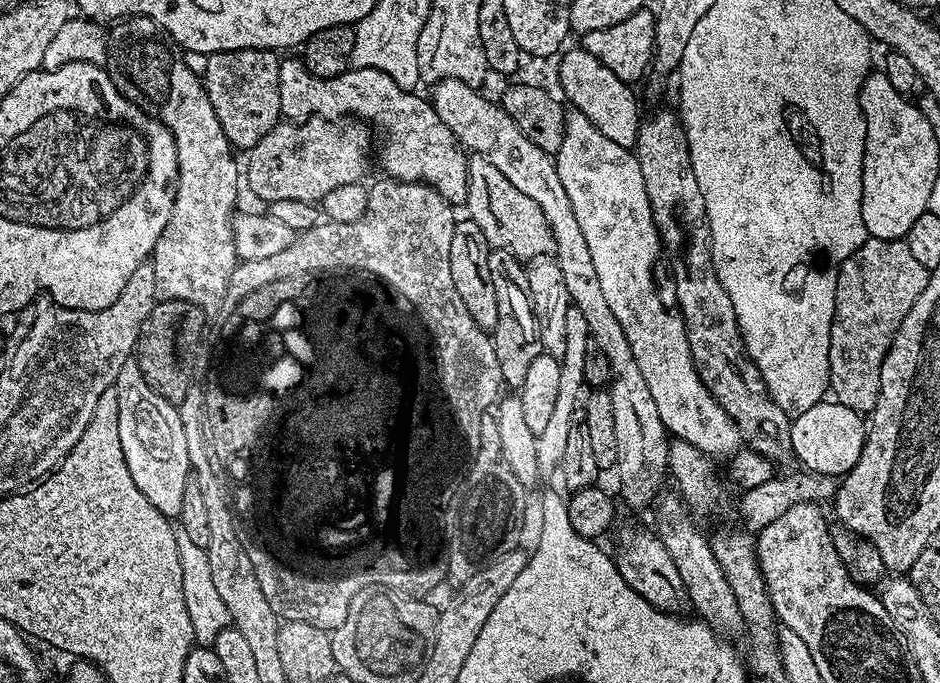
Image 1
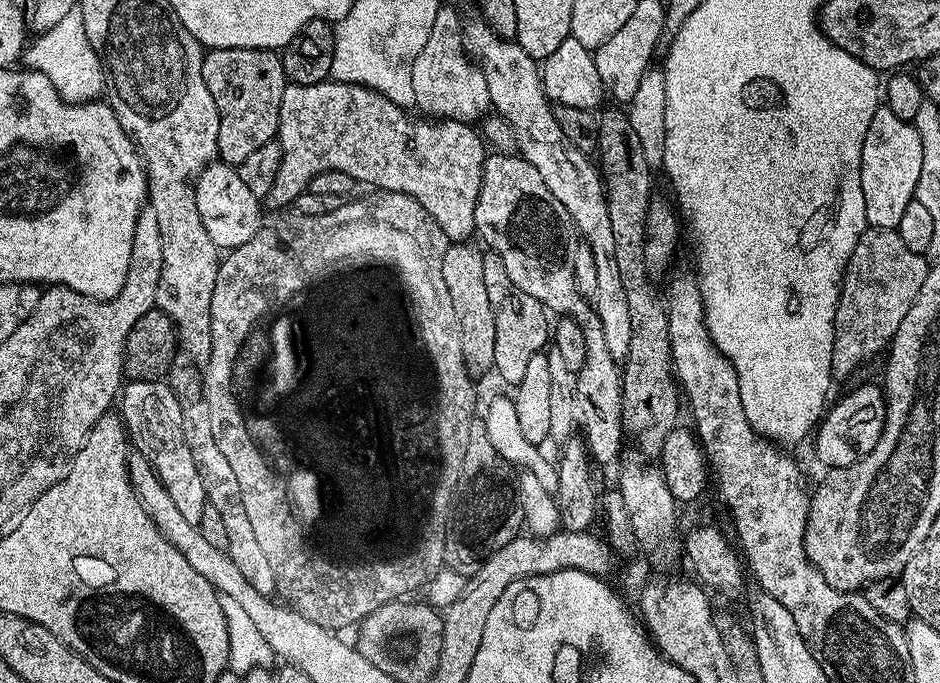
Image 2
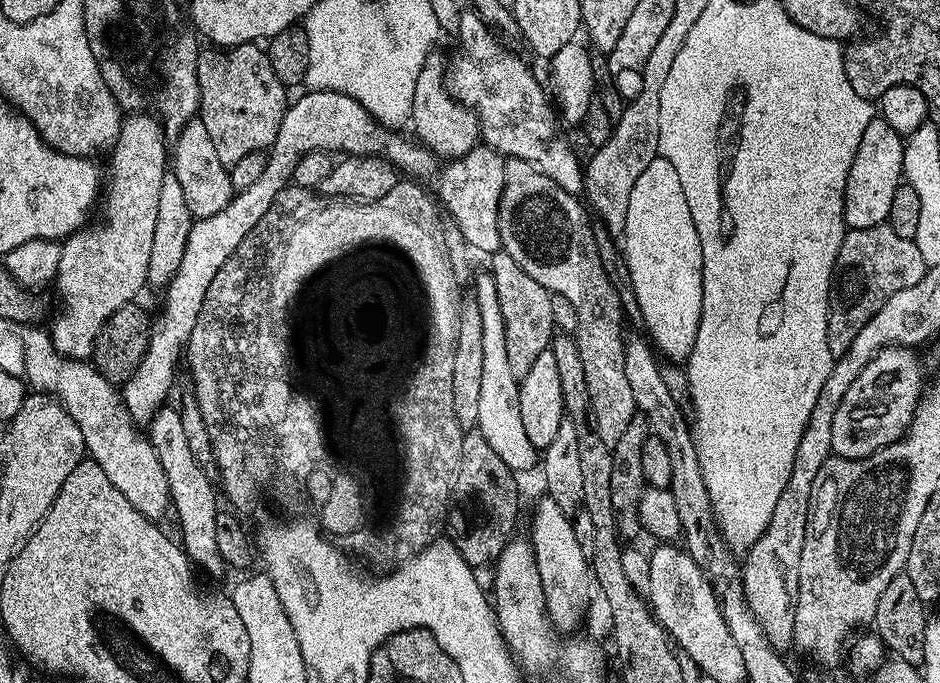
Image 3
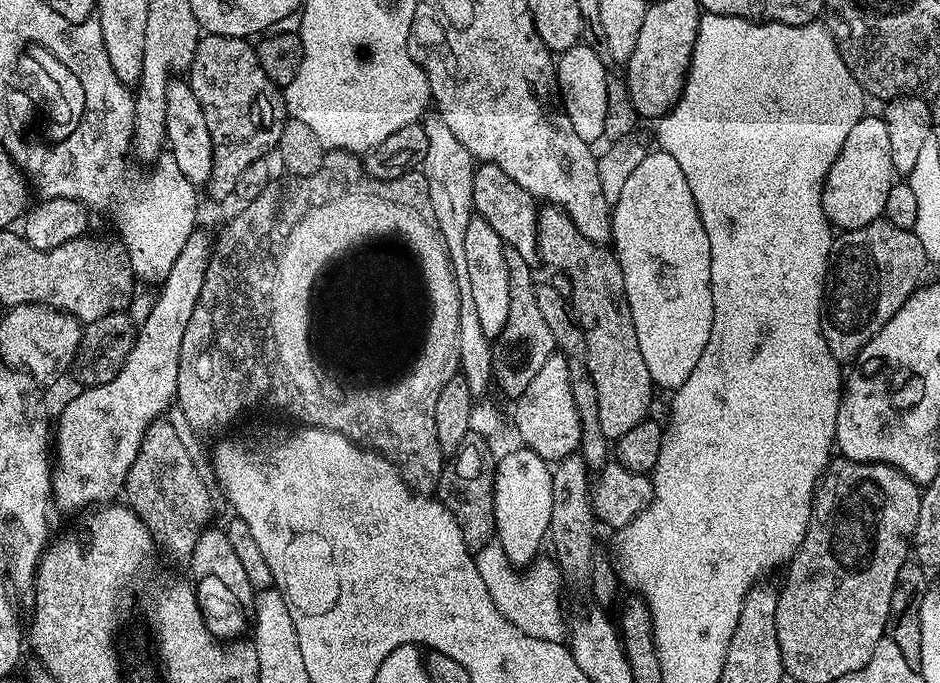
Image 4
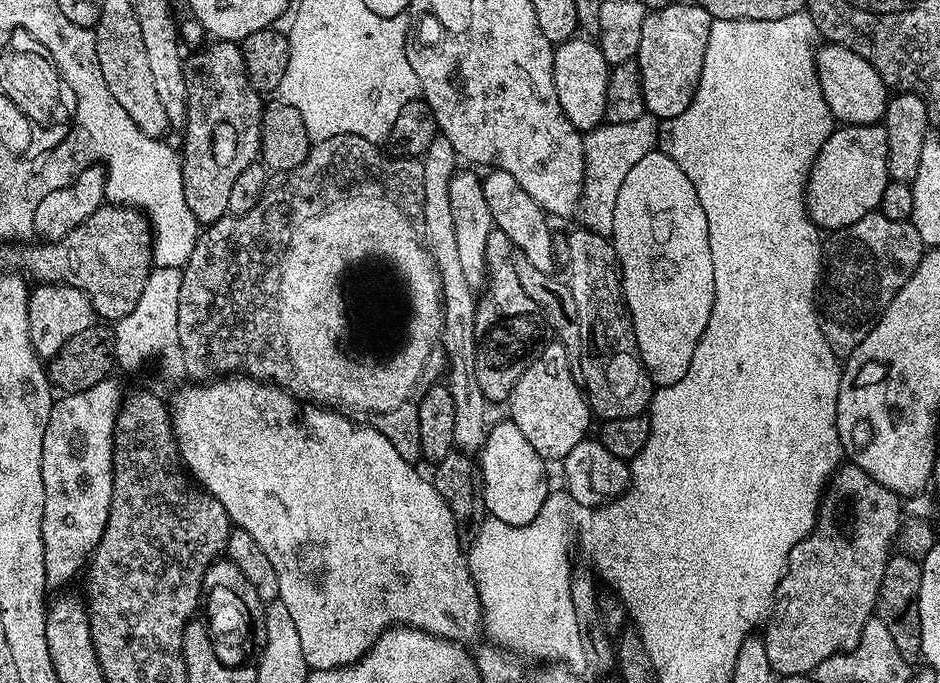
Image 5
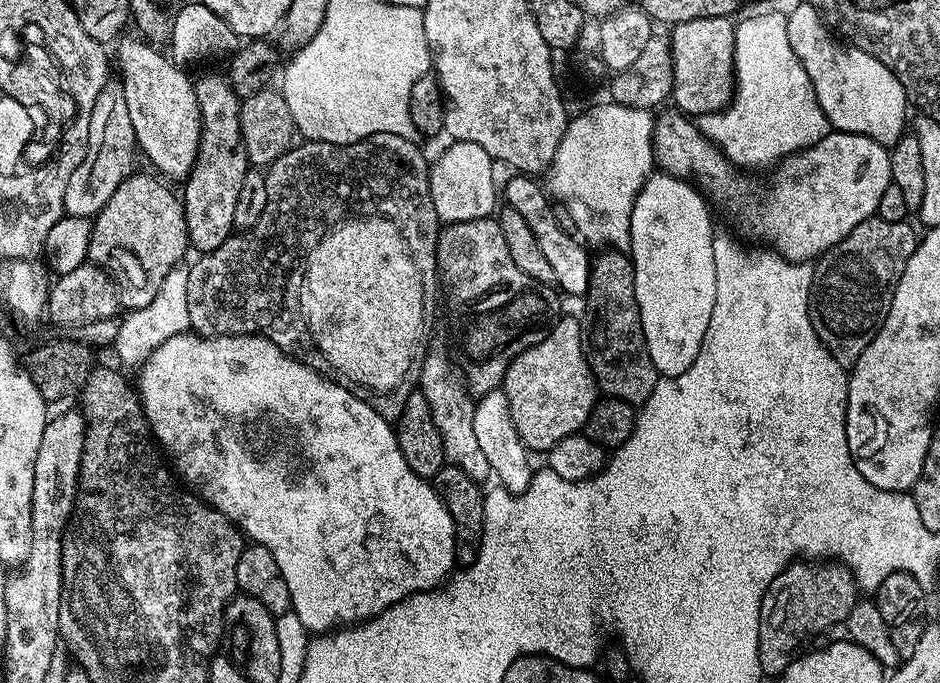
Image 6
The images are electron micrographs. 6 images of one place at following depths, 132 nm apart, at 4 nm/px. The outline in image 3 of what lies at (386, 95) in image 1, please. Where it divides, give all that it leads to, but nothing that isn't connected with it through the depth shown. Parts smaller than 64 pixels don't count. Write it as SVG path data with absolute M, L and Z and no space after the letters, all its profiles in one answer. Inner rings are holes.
M308 90L303 94L305 96L298 97L293 104L291 101L285 107L282 126L278 126L278 134L267 153L266 170L262 170L254 186L236 192L228 205L218 210L218 214L193 219L190 238L186 238L186 254L182 254L182 262L163 293L164 317L153 323L148 352L138 370L122 385L124 404L137 425L147 425L159 408L165 407L167 400L164 399L171 394L172 383L176 380L176 363L179 360L181 363L182 349L194 330L194 322L198 322L198 314L202 310L206 290L210 282L214 282L214 274L218 274L218 270L226 266L226 258L242 246L242 238L246 238L246 234L262 222L278 194L293 179L293 172L303 156L311 152L380 156L383 160L389 160L397 173L404 175L405 172L408 178L426 175L428 167L434 163L432 153L423 144L411 139L408 141L400 136L404 134L380 124L354 98L341 92ZM487 146L470 149L464 156L449 160L440 172L440 200L443 211L452 215L451 223L466 238L469 249L480 252L501 251L498 210L504 189L505 157Z

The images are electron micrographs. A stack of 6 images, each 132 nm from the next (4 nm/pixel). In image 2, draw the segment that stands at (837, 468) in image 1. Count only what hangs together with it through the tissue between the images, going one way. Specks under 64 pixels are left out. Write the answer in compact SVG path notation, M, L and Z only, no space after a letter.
M879 383L864 384L834 404L823 413L814 432L816 456L828 470L848 468L852 464L858 464L862 457L870 454L870 450L874 450L874 446L878 446L878 438L884 429L888 409L888 402L884 399L884 389Z

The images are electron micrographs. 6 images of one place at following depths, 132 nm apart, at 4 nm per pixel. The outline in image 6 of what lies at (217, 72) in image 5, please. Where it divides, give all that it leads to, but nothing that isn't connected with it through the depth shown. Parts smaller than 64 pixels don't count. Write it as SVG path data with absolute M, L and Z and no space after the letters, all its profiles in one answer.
M223 75L204 76L195 81L200 107L200 153L196 165L183 181L184 221L191 251L213 252L234 232L234 209L238 190L250 170L250 161L240 137L240 102Z

